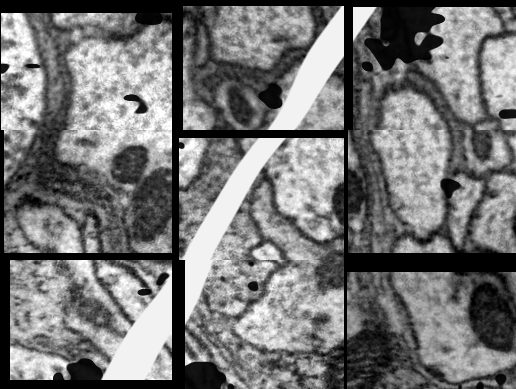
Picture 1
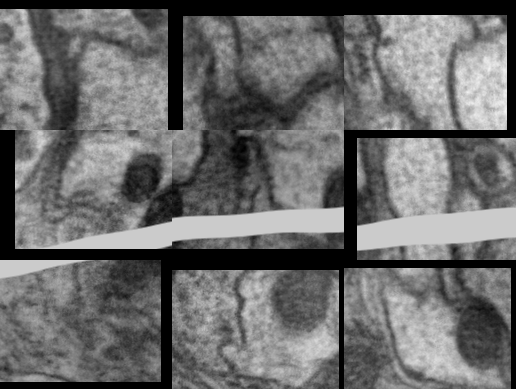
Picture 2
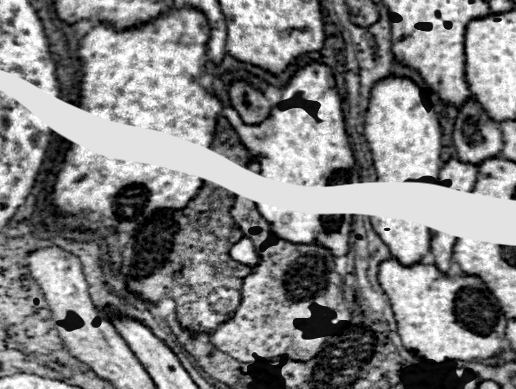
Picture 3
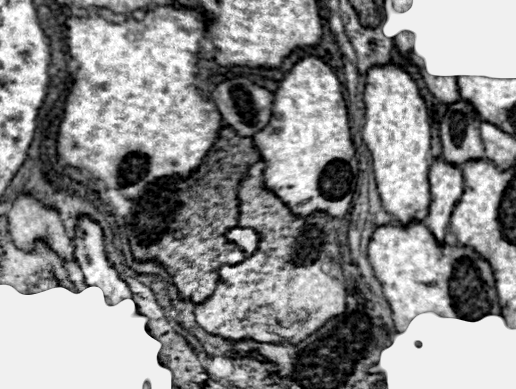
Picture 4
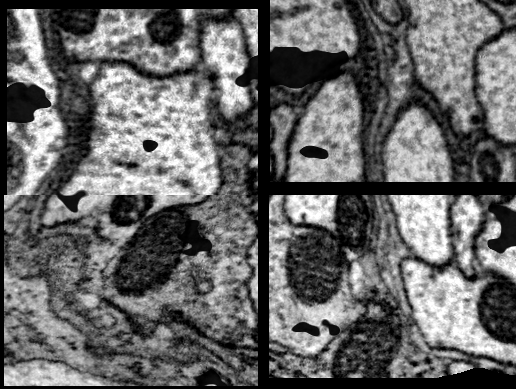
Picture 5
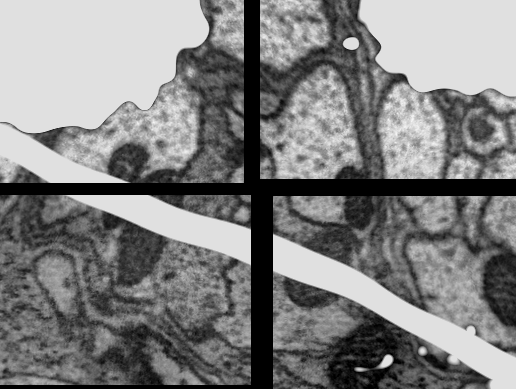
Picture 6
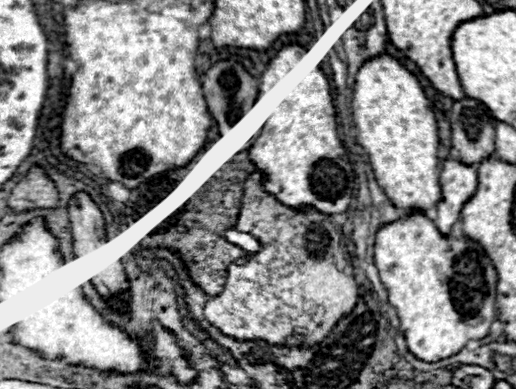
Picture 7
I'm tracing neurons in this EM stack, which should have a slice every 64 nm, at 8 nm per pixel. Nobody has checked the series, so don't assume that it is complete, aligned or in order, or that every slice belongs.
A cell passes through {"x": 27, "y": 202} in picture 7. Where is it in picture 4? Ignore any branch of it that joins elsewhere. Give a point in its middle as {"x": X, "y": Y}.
{"x": 29, "y": 218}

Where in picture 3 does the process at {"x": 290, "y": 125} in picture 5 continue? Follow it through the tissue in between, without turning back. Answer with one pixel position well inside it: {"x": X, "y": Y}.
{"x": 251, "y": 103}

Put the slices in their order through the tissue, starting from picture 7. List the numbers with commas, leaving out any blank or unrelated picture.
7, 4, 1, 3, 6, 2, 5

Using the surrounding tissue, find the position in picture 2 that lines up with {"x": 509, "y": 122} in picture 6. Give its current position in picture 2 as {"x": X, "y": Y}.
{"x": 513, "y": 152}

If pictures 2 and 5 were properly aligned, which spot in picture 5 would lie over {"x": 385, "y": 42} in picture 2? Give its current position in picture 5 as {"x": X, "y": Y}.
{"x": 415, "y": 24}

